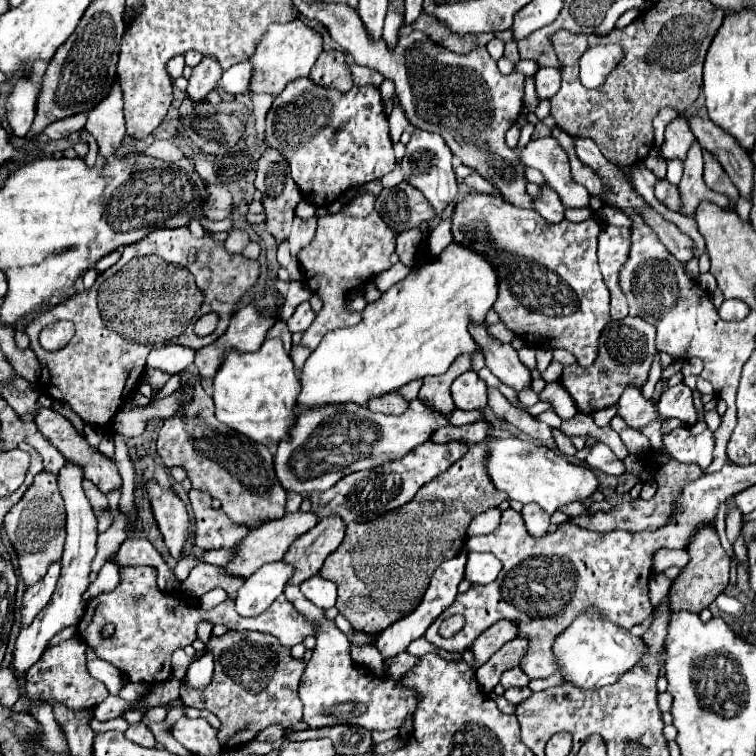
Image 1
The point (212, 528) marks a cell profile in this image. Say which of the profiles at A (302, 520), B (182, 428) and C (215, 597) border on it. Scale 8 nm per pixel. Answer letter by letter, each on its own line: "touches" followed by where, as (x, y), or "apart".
A: touches (240, 539)
B: touches (235, 520)
C: apart

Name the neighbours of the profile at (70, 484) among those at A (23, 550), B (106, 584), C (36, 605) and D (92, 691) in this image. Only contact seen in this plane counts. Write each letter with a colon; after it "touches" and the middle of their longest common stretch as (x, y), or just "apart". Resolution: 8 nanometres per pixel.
A: touches (65, 514)
B: touches (84, 593)
C: touches (50, 597)
D: touches (38, 659)

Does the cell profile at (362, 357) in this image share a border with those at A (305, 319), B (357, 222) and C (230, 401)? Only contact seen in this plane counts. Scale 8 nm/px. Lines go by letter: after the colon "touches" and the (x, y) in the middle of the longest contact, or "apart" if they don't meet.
A: apart
B: touches (336, 328)
C: touches (299, 392)

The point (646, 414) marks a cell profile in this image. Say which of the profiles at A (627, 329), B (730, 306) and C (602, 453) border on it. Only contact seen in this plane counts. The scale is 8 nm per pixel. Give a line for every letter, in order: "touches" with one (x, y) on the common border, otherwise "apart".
A: touches (625, 388)
B: apart
C: apart

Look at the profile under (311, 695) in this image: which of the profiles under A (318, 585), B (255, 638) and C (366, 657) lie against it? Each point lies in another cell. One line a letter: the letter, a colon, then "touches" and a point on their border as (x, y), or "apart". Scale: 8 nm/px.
A: touches (309, 600)
B: touches (297, 691)
C: touches (364, 666)

